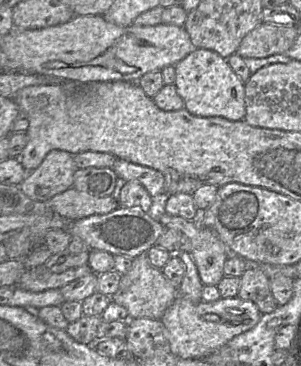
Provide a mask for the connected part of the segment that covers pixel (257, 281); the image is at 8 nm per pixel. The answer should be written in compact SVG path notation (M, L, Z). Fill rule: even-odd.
M247 268L240 277L238 297L253 301L261 314L273 312L278 304L270 288L271 278L259 268Z

